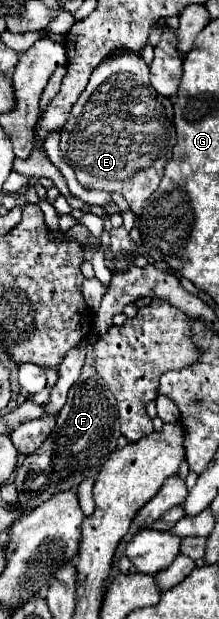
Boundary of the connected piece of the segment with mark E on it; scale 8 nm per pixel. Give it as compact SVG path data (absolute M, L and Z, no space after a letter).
M115 51L111 59L105 59L93 73L91 79L79 95L71 115L61 131L61 153L67 159L67 165L75 171L77 181L93 191L121 193L129 203L135 215L141 215L143 203L153 195L159 187L167 161L171 159L171 149L175 147L177 133L173 125L173 105L165 95L159 95L149 83L149 67L139 53L133 51Z

